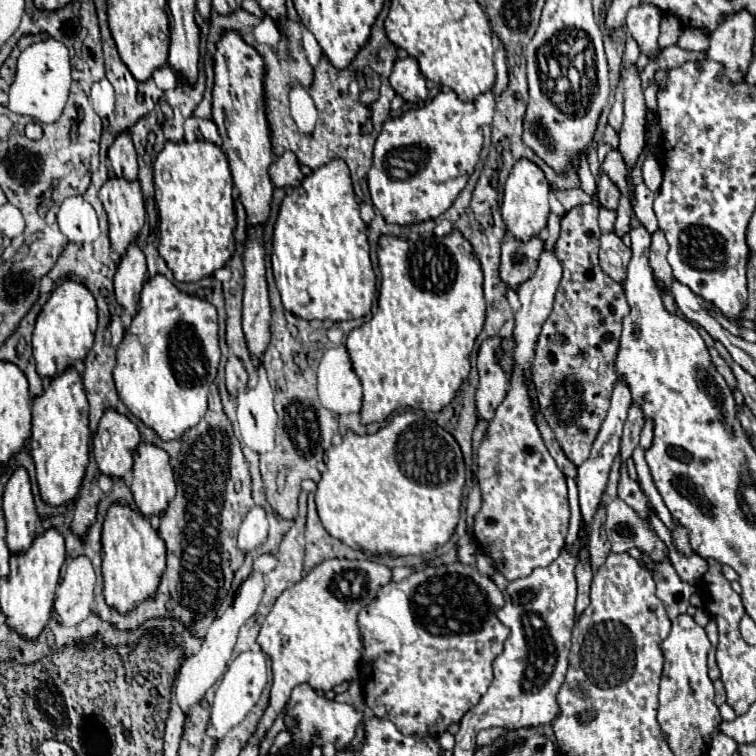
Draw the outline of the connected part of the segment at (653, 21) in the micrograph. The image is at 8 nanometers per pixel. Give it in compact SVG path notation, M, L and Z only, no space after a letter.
M641 4L637 8L631 8L627 14L627 30L639 42L641 52L645 52L647 56L655 54L659 48L657 38L661 16L663 12L659 12L659 8L655 8L653 4Z

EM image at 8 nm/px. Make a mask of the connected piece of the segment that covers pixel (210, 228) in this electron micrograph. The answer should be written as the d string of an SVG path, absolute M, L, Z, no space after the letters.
M195 140L193 144L187 142L167 142L165 148L159 152L157 160L155 160L155 200L157 200L157 208L159 208L159 230L161 230L161 238L159 238L159 254L165 260L165 264L169 266L169 270L173 272L175 280L179 282L199 282L205 276L211 276L215 270L223 268L227 264L227 260L233 256L235 252L235 238L233 238L233 230L235 230L235 210L233 210L233 178L231 178L231 170L229 170L229 162L227 156L221 152L219 146L215 146L213 142L205 142L205 140Z

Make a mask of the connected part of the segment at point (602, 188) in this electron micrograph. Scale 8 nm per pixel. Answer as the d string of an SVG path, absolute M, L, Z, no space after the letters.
M603 172L599 176L599 204L605 206L605 208L617 208L619 204L619 198L621 198L621 192L619 188L611 182L611 178Z

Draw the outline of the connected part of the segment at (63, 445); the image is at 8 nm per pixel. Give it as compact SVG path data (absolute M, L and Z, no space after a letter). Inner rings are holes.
M75 368L51 380L49 388L33 398L33 438L31 458L35 462L35 480L43 502L49 506L71 504L85 478L89 464L89 404L85 398L83 380Z

